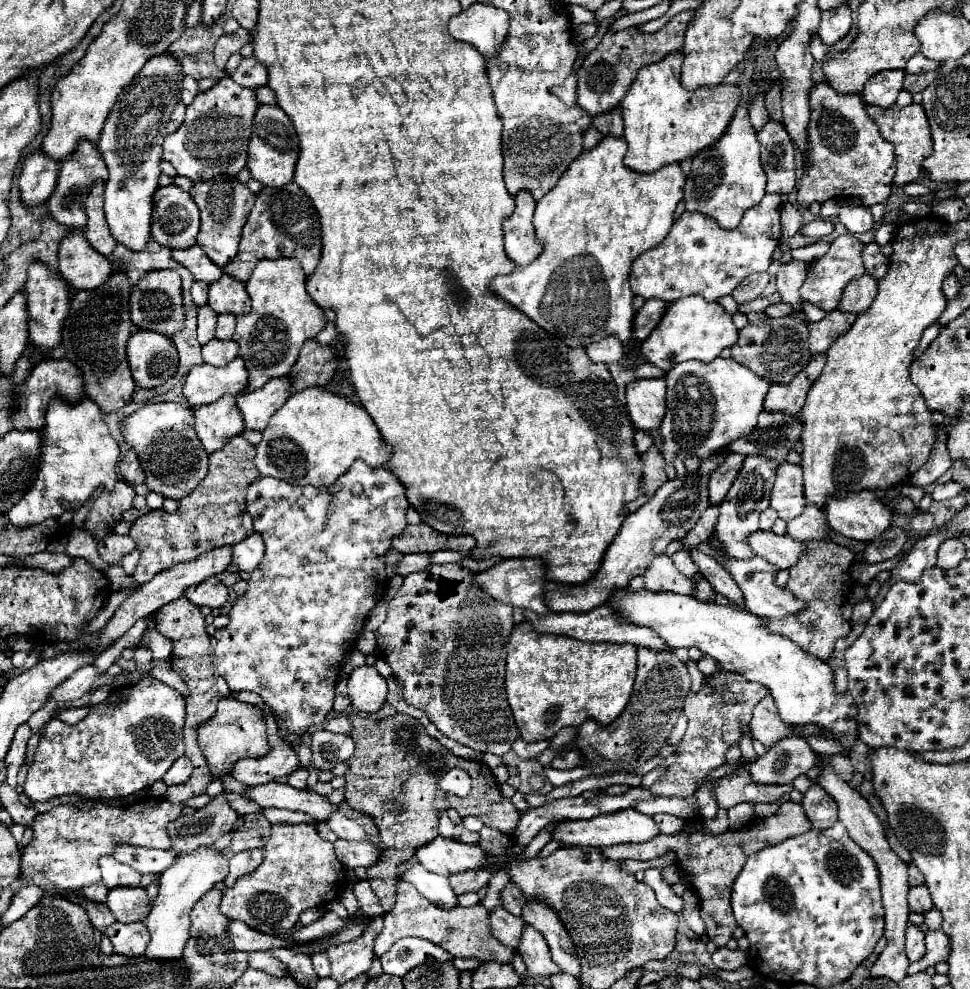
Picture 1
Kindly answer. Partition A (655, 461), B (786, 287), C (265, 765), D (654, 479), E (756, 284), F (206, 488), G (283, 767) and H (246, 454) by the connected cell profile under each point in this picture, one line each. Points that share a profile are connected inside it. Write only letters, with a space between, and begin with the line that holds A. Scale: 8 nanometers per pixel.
A D
B
C G
E
F H

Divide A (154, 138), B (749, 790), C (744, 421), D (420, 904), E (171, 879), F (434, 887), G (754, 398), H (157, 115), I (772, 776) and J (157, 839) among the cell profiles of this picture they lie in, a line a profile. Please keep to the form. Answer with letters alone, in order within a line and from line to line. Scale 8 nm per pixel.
A H
B
C G
D
E
F
I
J

